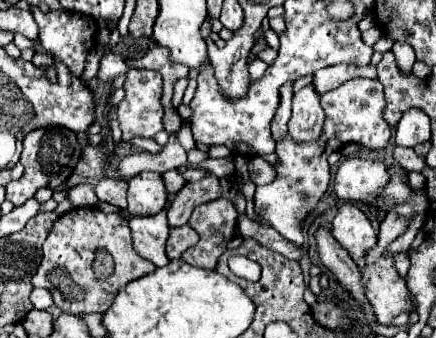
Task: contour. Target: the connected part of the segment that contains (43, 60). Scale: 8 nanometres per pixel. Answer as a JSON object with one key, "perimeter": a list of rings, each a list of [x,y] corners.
{"perimeter":[[[35,52],[35,56],[33,56],[31,62],[37,64],[37,66],[41,66],[41,68],[45,68],[49,80],[55,80],[55,72],[53,72],[53,62],[55,62],[55,60],[53,60],[53,56],[49,56],[49,54],[45,54],[45,52]]]}

